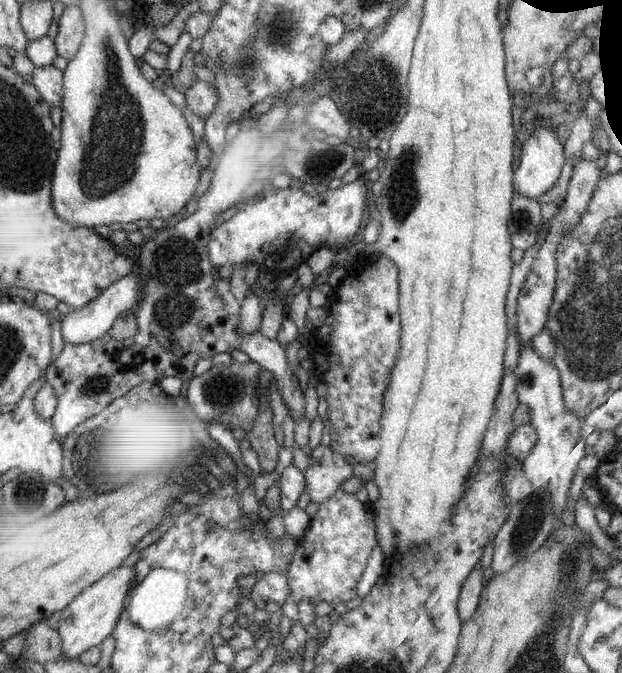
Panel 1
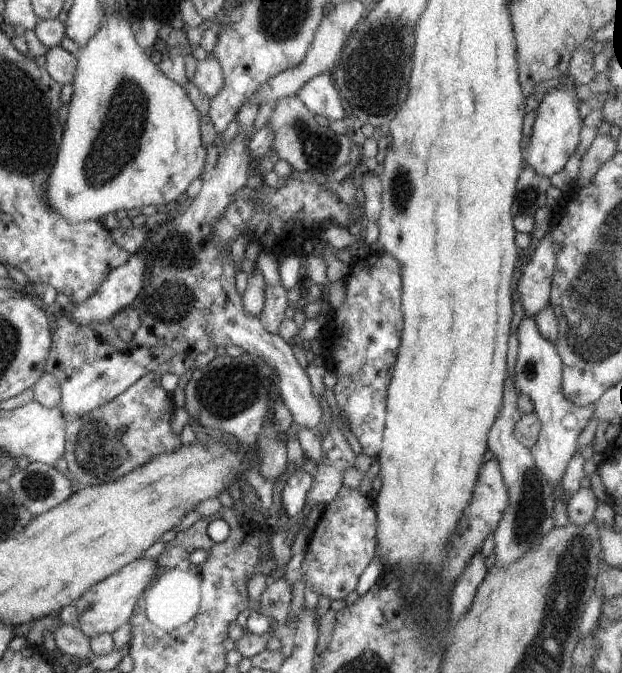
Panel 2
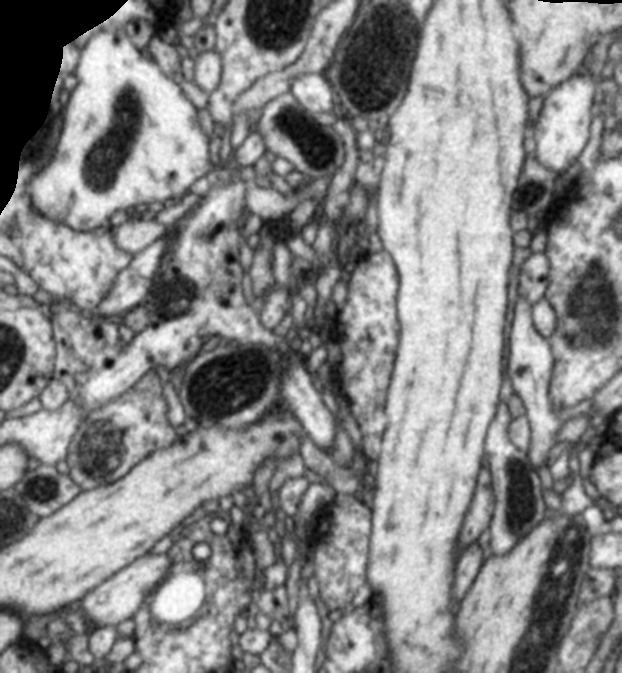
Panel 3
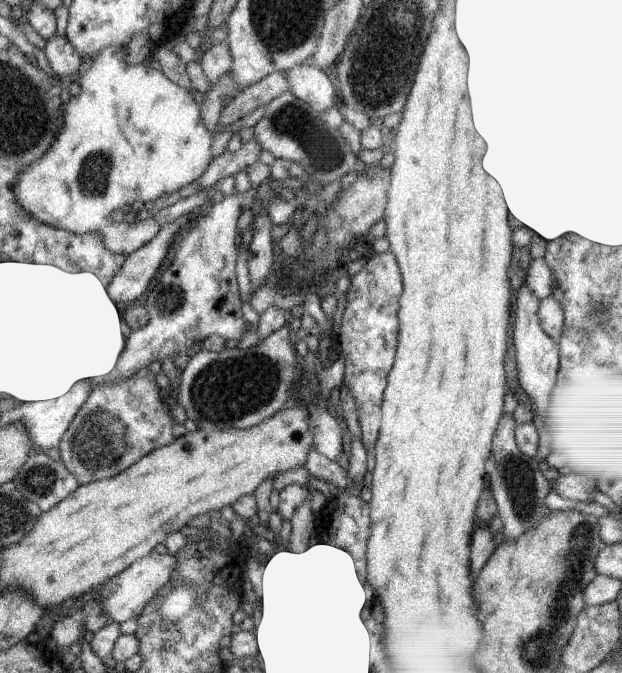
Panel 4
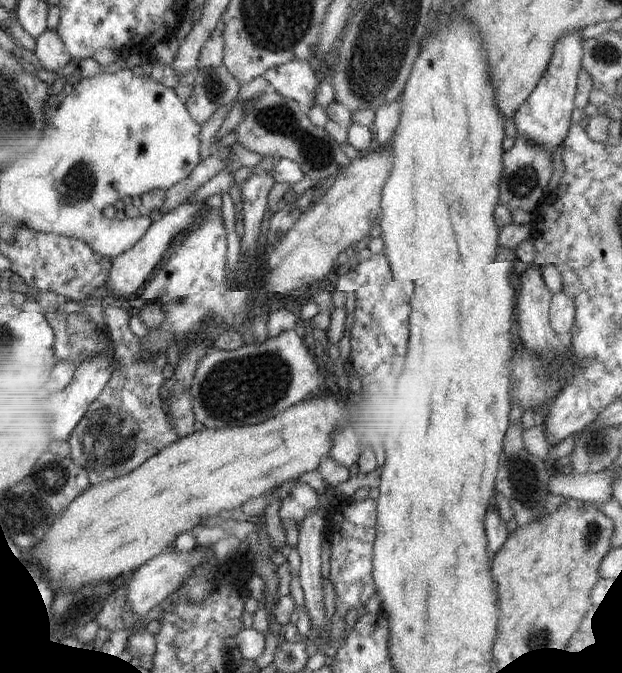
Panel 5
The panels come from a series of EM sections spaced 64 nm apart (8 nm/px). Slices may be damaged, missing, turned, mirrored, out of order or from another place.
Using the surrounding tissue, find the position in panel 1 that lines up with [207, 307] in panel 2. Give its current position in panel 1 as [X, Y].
[208, 315]

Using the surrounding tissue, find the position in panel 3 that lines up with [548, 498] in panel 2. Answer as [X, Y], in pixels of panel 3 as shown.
[538, 496]

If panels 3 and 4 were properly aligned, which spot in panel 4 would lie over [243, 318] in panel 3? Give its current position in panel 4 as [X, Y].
[242, 324]

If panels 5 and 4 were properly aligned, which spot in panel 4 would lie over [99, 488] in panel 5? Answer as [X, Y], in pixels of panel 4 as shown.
[89, 489]

